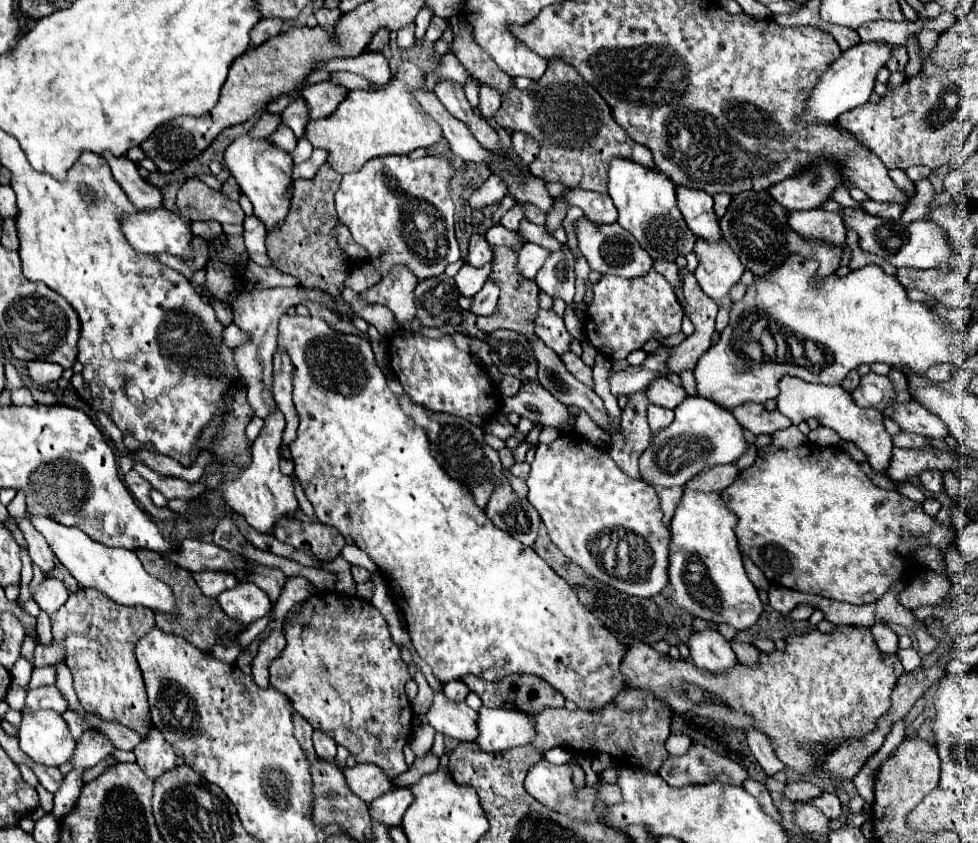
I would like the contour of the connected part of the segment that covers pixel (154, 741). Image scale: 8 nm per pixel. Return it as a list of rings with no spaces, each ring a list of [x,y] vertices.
[[[151,727],[147,739],[143,739],[135,747],[135,755],[137,755],[137,765],[151,779],[157,779],[159,775],[163,775],[163,771],[171,771],[177,767],[177,755],[171,743],[167,743],[161,731],[155,727]]]

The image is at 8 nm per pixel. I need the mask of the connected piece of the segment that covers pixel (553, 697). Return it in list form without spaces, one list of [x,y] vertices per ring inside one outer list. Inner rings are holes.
[[[513,673],[507,675],[501,681],[485,681],[475,675],[463,675],[461,681],[469,687],[469,691],[477,693],[485,707],[501,707],[501,709],[515,709],[515,711],[531,711],[539,713],[545,707],[563,707],[565,697],[555,691],[555,687],[549,687],[549,683],[537,675],[525,675],[525,673]]]

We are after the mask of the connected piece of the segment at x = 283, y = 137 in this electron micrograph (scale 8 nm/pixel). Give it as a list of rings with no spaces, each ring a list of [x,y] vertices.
[[[281,123],[281,127],[279,127],[273,135],[269,135],[269,137],[271,137],[271,141],[273,141],[275,145],[279,145],[279,147],[285,149],[285,151],[295,151],[295,149],[297,149],[297,139],[295,139],[293,131],[287,129],[287,125],[283,125],[283,123]]]

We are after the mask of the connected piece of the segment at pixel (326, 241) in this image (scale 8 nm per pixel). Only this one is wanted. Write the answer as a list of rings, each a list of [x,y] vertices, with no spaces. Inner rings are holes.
[[[325,163],[313,179],[295,181],[295,195],[291,197],[291,209],[283,223],[267,233],[267,255],[273,259],[275,267],[289,273],[301,281],[301,287],[315,287],[341,299],[343,281],[351,271],[347,255],[339,249],[331,229],[337,225],[335,211],[335,191],[339,189],[341,175]]]

